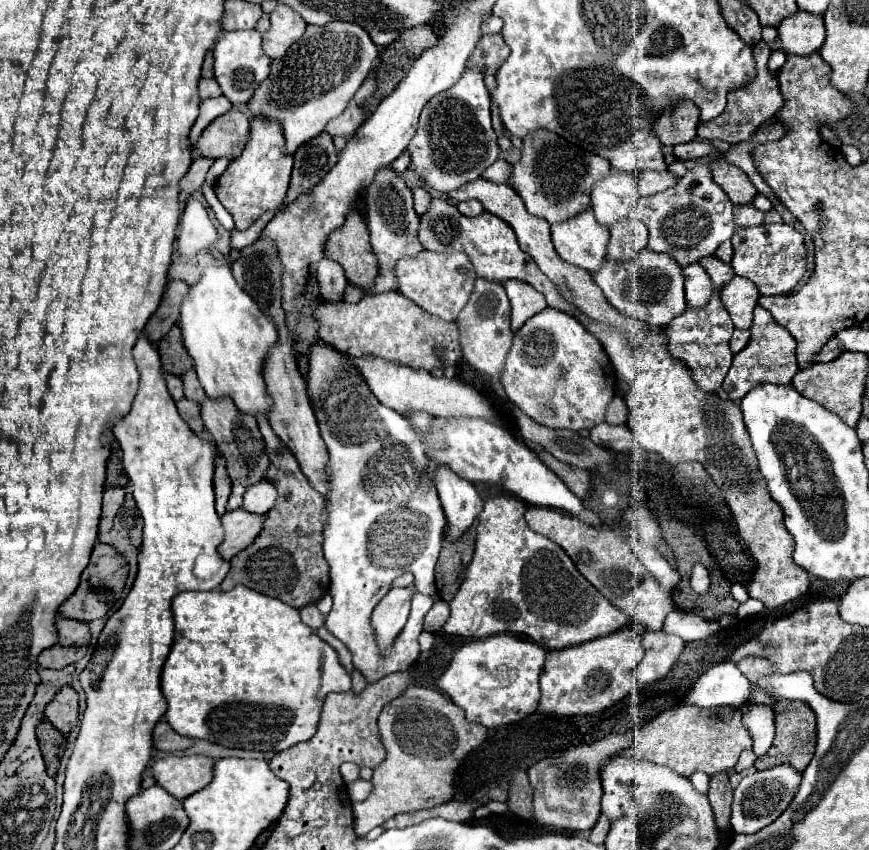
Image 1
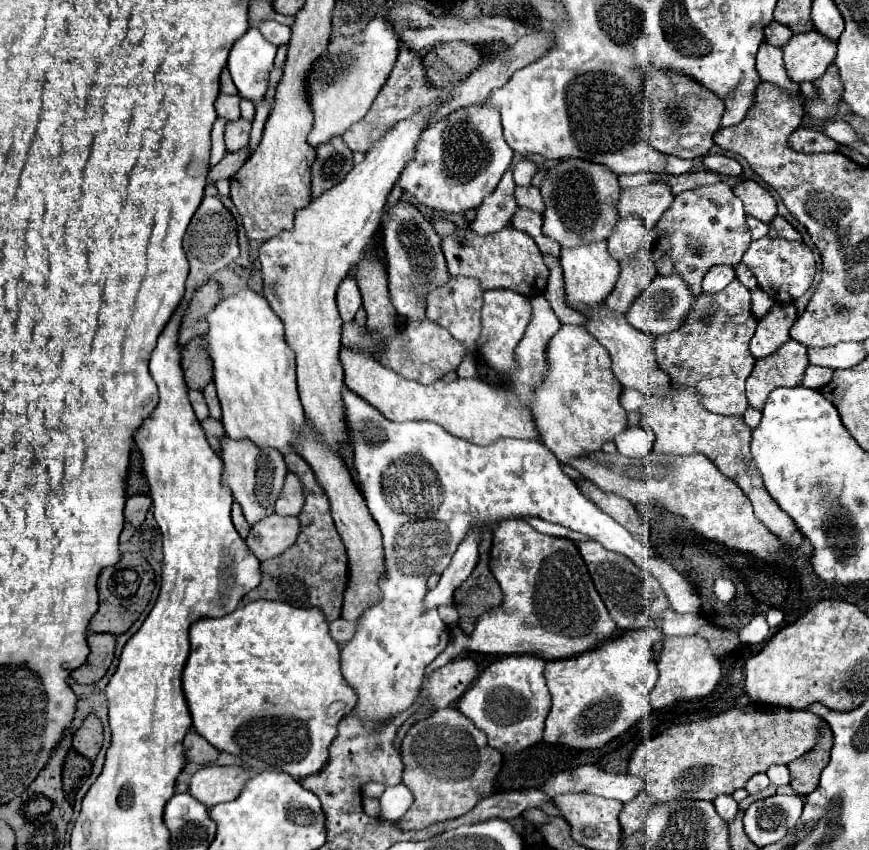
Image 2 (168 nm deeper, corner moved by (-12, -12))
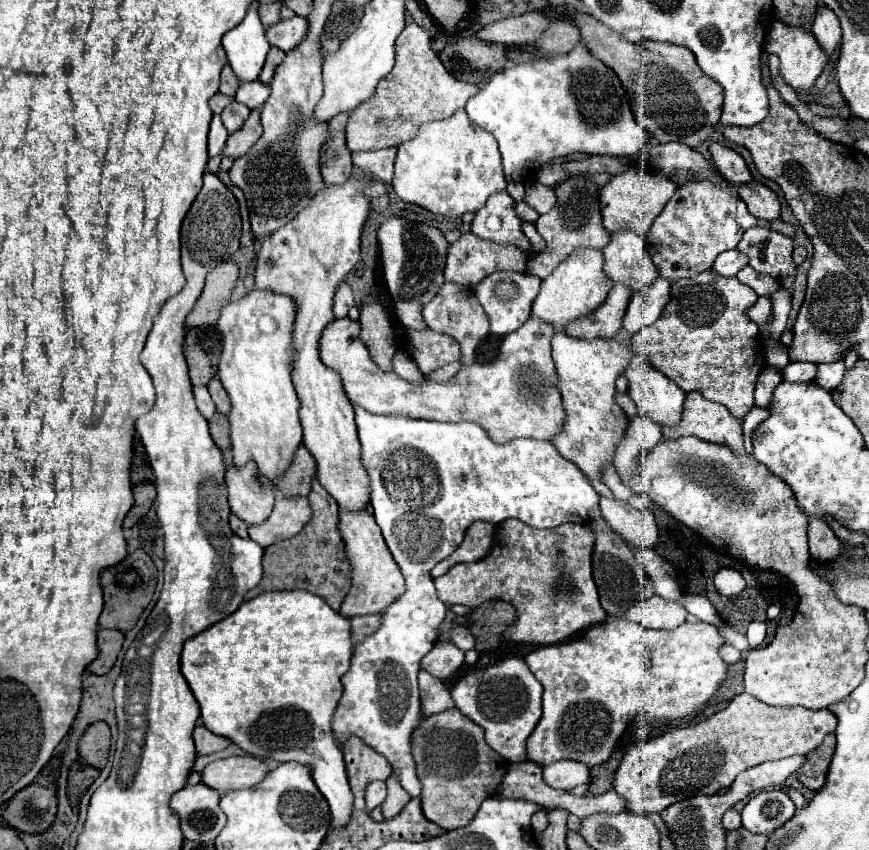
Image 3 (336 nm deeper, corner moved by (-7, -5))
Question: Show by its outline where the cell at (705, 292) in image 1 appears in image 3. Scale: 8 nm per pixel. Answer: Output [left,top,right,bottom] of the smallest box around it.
[713,249,747,275]

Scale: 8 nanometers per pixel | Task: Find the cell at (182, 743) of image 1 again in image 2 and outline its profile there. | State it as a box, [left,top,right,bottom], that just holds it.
[184,728,218,764]

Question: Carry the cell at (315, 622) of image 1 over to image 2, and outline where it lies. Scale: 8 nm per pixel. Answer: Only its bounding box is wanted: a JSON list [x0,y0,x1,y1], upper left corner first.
[330,620,356,644]

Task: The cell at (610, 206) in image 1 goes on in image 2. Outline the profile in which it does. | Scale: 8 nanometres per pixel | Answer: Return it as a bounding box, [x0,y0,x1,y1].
[608,216,648,262]

